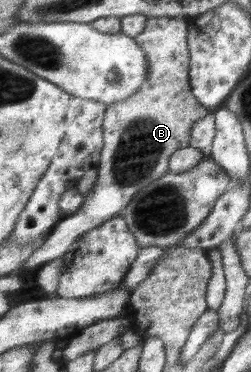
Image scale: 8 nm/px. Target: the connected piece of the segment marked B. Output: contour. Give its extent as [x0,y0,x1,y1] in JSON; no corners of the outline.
[16,17,208,278]

